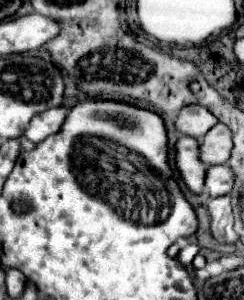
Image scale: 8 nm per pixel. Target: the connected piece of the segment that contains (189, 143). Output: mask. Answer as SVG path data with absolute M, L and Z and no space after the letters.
M180 137L176 141L176 169L186 187L200 195L204 189L206 167L198 161L198 141L192 137Z

